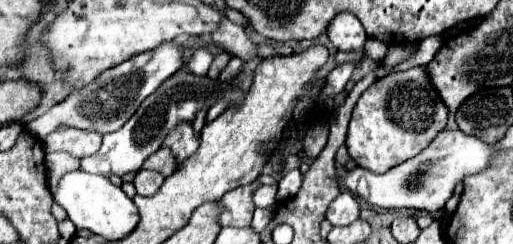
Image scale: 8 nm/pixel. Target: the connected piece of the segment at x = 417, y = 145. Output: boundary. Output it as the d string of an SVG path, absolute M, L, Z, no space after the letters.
M426 66L392 72L376 80L356 102L348 126L346 146L352 160L370 172L384 174L400 162L422 152L446 128L448 108L432 86Z

